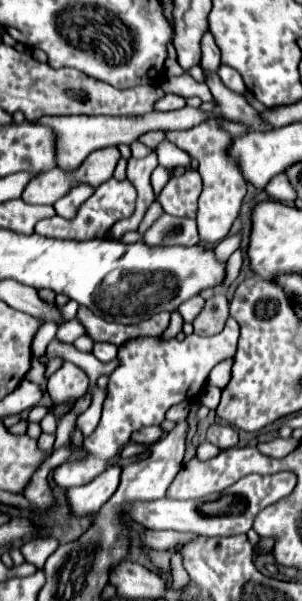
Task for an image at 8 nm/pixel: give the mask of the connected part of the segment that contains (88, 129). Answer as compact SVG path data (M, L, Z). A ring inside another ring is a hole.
M184 106L174 112L152 112L142 118L124 118L124 116L44 116L40 124L50 126L56 132L56 150L58 150L58 166L62 170L72 170L80 166L80 162L94 150L106 148L108 144L132 144L138 136L150 130L188 130L208 118L206 112L198 108Z

